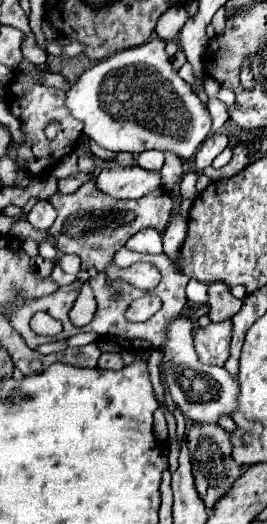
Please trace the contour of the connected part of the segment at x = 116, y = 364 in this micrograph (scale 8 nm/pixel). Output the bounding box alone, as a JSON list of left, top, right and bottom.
[98,354,124,370]

